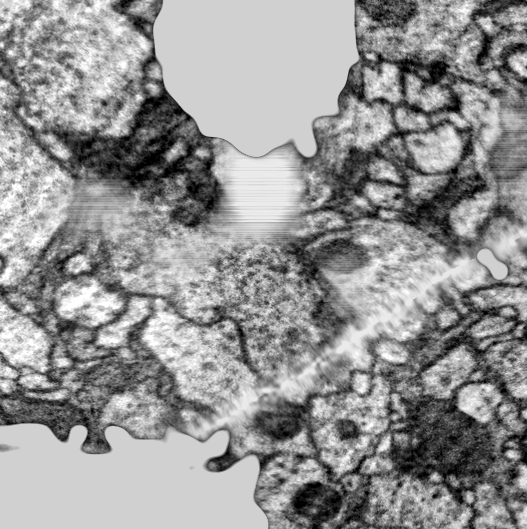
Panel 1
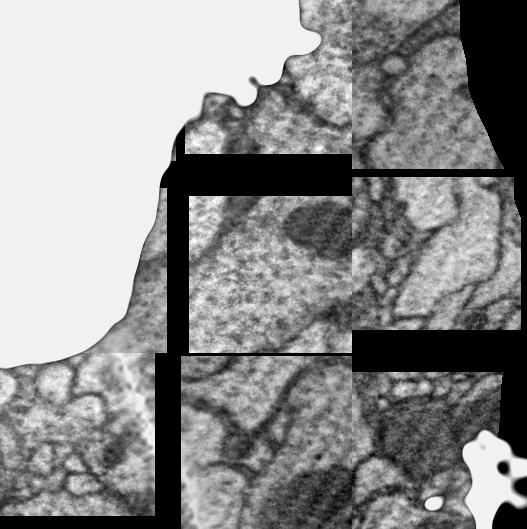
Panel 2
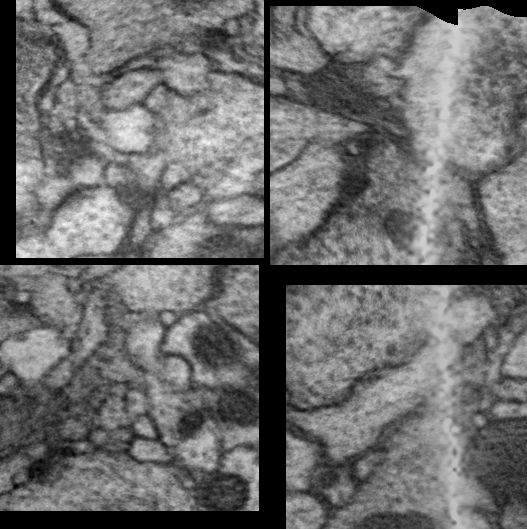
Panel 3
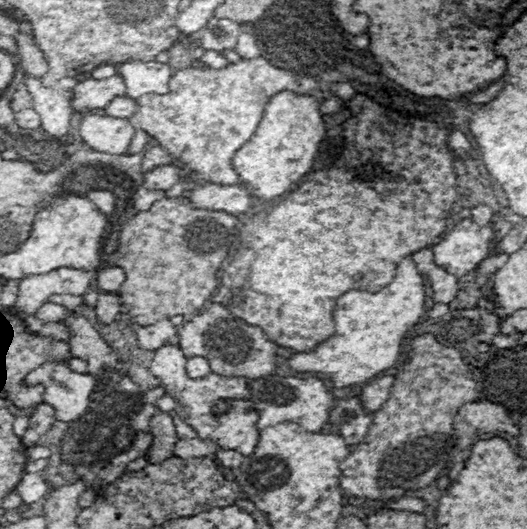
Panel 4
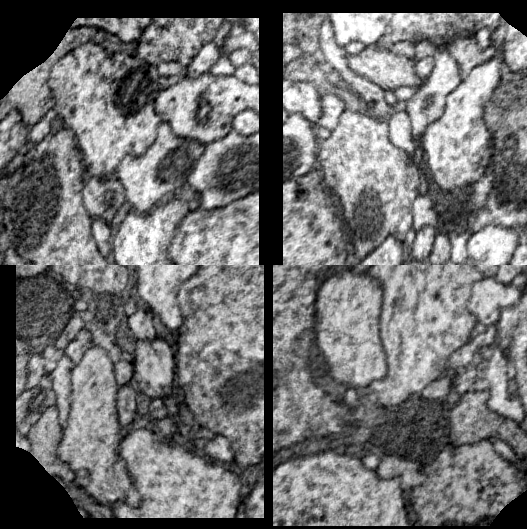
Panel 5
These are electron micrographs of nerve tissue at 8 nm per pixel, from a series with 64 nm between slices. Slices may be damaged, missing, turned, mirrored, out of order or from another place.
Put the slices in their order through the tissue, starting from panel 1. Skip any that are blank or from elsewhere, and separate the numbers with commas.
1, 4, 5, 3, 2

